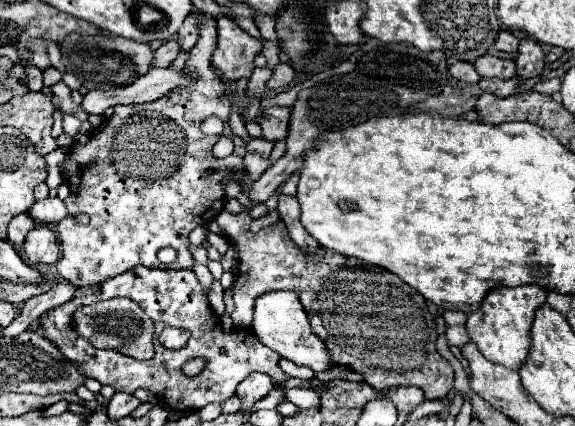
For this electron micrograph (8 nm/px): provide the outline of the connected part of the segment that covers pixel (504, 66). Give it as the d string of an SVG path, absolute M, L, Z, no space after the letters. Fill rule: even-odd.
M483 54L475 60L475 70L479 72L479 76L483 78L513 78L515 76L515 62L513 60L503 60L491 54Z

